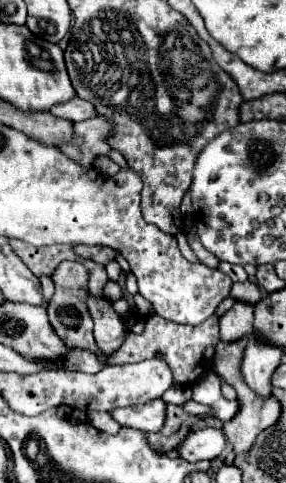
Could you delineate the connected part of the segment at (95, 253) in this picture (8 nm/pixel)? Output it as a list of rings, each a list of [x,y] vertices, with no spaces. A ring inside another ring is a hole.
[[[75,245],[73,251],[77,255],[81,255],[83,259],[91,259],[95,263],[105,265],[107,261],[111,261],[115,257],[115,251],[111,247],[87,247],[87,245]]]

